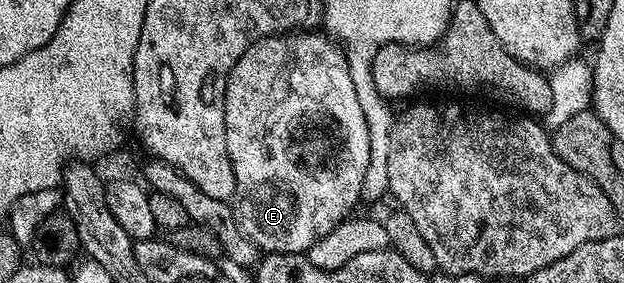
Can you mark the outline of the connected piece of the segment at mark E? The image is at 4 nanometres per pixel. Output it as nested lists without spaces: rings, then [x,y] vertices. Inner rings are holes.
[[[290,32],[272,38],[260,38],[239,56],[235,68],[231,68],[225,89],[225,135],[227,136],[227,156],[231,156],[231,168],[235,172],[235,192],[231,199],[233,215],[241,233],[257,245],[258,251],[265,254],[305,254],[331,228],[335,228],[354,213],[353,205],[360,203],[363,178],[367,176],[369,160],[368,128],[359,108],[349,71],[346,51],[328,33]]]

